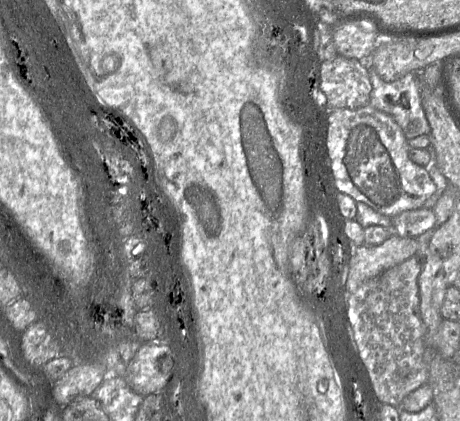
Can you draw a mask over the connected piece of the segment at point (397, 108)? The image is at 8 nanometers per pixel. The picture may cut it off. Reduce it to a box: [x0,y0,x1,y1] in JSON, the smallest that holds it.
[368,70,430,140]

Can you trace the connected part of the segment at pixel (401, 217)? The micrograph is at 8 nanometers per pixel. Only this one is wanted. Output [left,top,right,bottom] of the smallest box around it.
[392,209,436,238]

